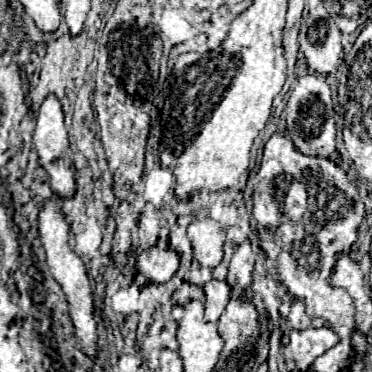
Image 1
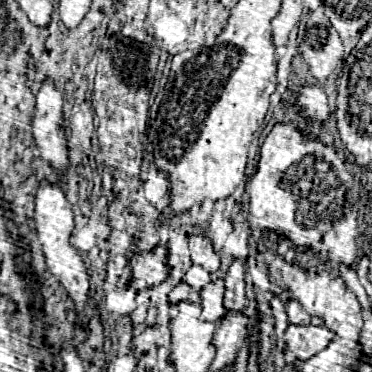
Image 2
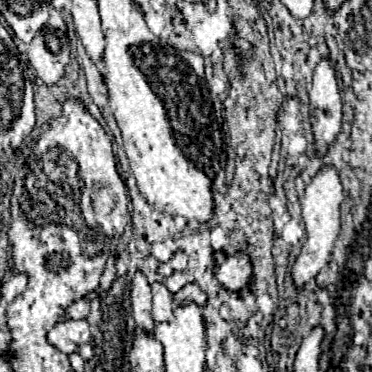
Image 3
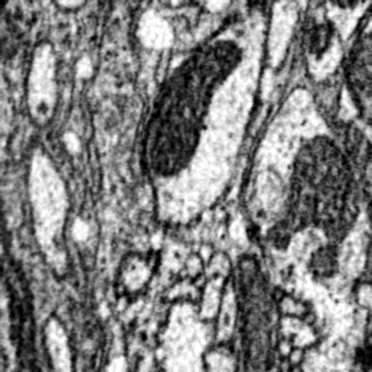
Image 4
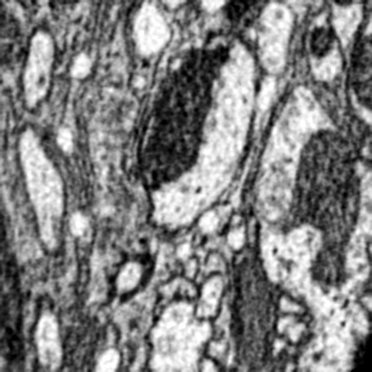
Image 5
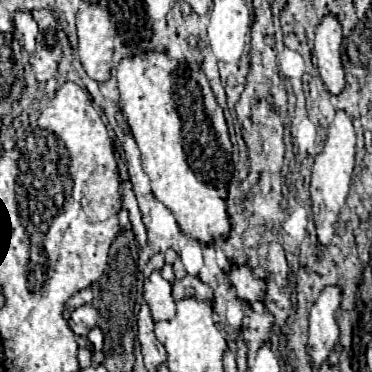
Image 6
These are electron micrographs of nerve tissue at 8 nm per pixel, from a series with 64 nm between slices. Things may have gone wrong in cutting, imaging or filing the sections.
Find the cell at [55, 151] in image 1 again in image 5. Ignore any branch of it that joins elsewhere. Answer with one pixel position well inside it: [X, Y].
[35, 76]

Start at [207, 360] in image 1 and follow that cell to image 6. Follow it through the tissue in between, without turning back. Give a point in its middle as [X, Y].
[195, 347]

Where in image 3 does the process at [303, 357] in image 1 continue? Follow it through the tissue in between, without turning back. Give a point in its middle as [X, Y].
[69, 337]

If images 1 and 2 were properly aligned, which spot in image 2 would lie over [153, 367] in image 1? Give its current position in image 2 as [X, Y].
[151, 364]

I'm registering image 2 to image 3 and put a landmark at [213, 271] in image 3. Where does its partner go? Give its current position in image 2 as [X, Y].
[161, 269]

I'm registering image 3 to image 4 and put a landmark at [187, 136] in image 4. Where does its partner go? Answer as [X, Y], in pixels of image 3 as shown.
[183, 136]

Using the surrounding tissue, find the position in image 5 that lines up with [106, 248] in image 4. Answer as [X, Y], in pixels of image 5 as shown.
[107, 245]

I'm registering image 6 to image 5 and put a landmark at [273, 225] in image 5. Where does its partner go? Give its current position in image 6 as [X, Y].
[98, 223]

